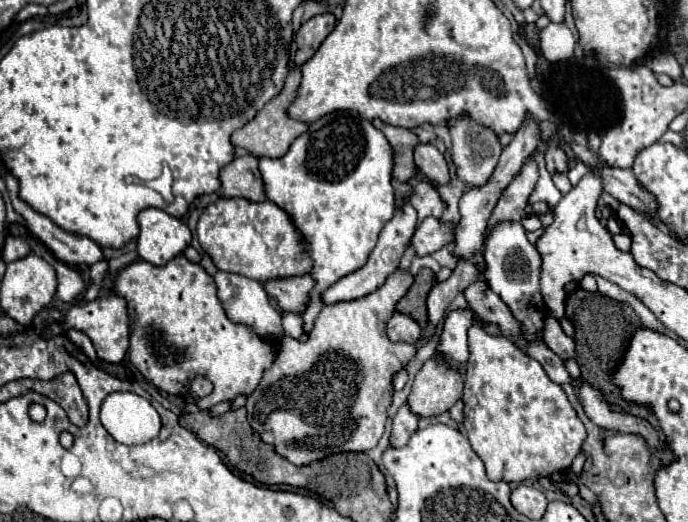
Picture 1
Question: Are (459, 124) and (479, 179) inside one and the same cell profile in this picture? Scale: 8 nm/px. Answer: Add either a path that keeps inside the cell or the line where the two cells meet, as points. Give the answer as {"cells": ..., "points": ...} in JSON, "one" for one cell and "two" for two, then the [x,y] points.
{"cells":"one","points":[[476,153]]}

